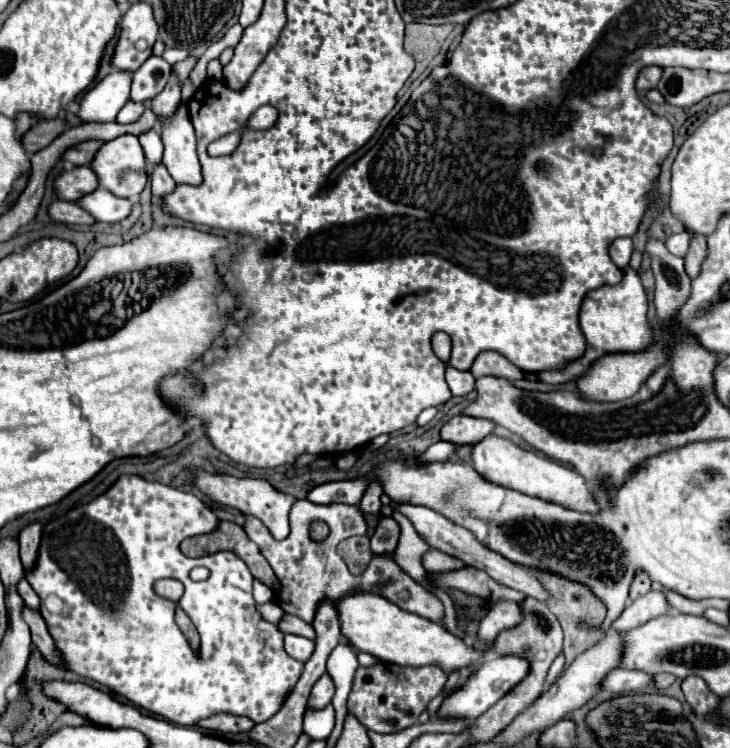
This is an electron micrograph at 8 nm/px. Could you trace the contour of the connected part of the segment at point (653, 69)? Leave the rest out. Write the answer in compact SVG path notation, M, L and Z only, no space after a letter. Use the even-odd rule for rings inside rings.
M646 66L646 68L642 68L640 74L638 74L638 78L636 78L636 90L642 94L646 90L656 88L656 84L660 80L660 72L662 72L662 68L658 68L658 66Z

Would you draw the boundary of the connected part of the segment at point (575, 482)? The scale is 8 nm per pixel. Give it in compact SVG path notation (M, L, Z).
M496 434L484 436L484 440L480 440L472 446L472 462L474 462L474 468L490 482L514 488L528 496L538 496L542 500L562 504L566 508L574 508L580 512L596 514L600 510L600 506L594 502L594 498L586 486L586 480L576 470L570 470L570 468L562 466L560 462L550 460L546 456L538 456L538 452L534 452L534 450L524 450L508 438L502 438Z

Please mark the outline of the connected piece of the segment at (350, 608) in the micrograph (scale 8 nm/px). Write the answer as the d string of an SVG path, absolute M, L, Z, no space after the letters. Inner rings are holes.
M352 594L336 602L340 616L340 630L348 646L358 652L368 652L384 662L404 666L438 666L446 674L458 668L476 664L482 656L474 648L466 646L464 640L452 636L444 626L430 622L418 614L406 612L396 604L376 594Z

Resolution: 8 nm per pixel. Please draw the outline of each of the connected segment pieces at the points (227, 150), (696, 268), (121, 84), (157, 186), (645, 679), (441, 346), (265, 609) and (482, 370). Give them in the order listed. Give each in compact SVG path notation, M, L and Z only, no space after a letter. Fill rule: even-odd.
M241 130L230 132L218 140L214 140L210 146L208 146L208 154L210 156L226 156L226 154L232 154L236 150L236 146L240 144Z
M688 230L688 232L692 234L692 244L690 244L688 256L684 256L684 260L686 260L686 272L688 272L688 276L694 278L700 272L700 264L704 262L704 256L706 256L706 236L698 234L698 232L692 232L692 230Z
M110 72L82 98L78 116L84 122L114 122L120 108L130 100L130 84L132 72Z
M158 164L158 166L152 170L152 196L164 198L164 196L168 196L174 188L176 188L176 182L172 180L172 176L170 176L168 170L164 168L164 164Z
M616 668L604 676L604 690L610 692L624 692L624 690L642 690L652 686L652 676L640 670L622 670Z
M436 332L432 337L431 344L436 356L444 363L447 363L452 348L450 337L444 332Z
M266 602L266 604L258 604L256 606L258 608L258 612L260 612L260 616L264 616L264 620L270 620L272 624L276 624L282 616L284 616L284 612L274 604L274 602Z
M484 352L476 358L476 364L472 366L472 376L474 378L482 378L482 376L498 376L509 379L512 382L522 379L524 373L510 363L504 360L500 354L496 352Z

